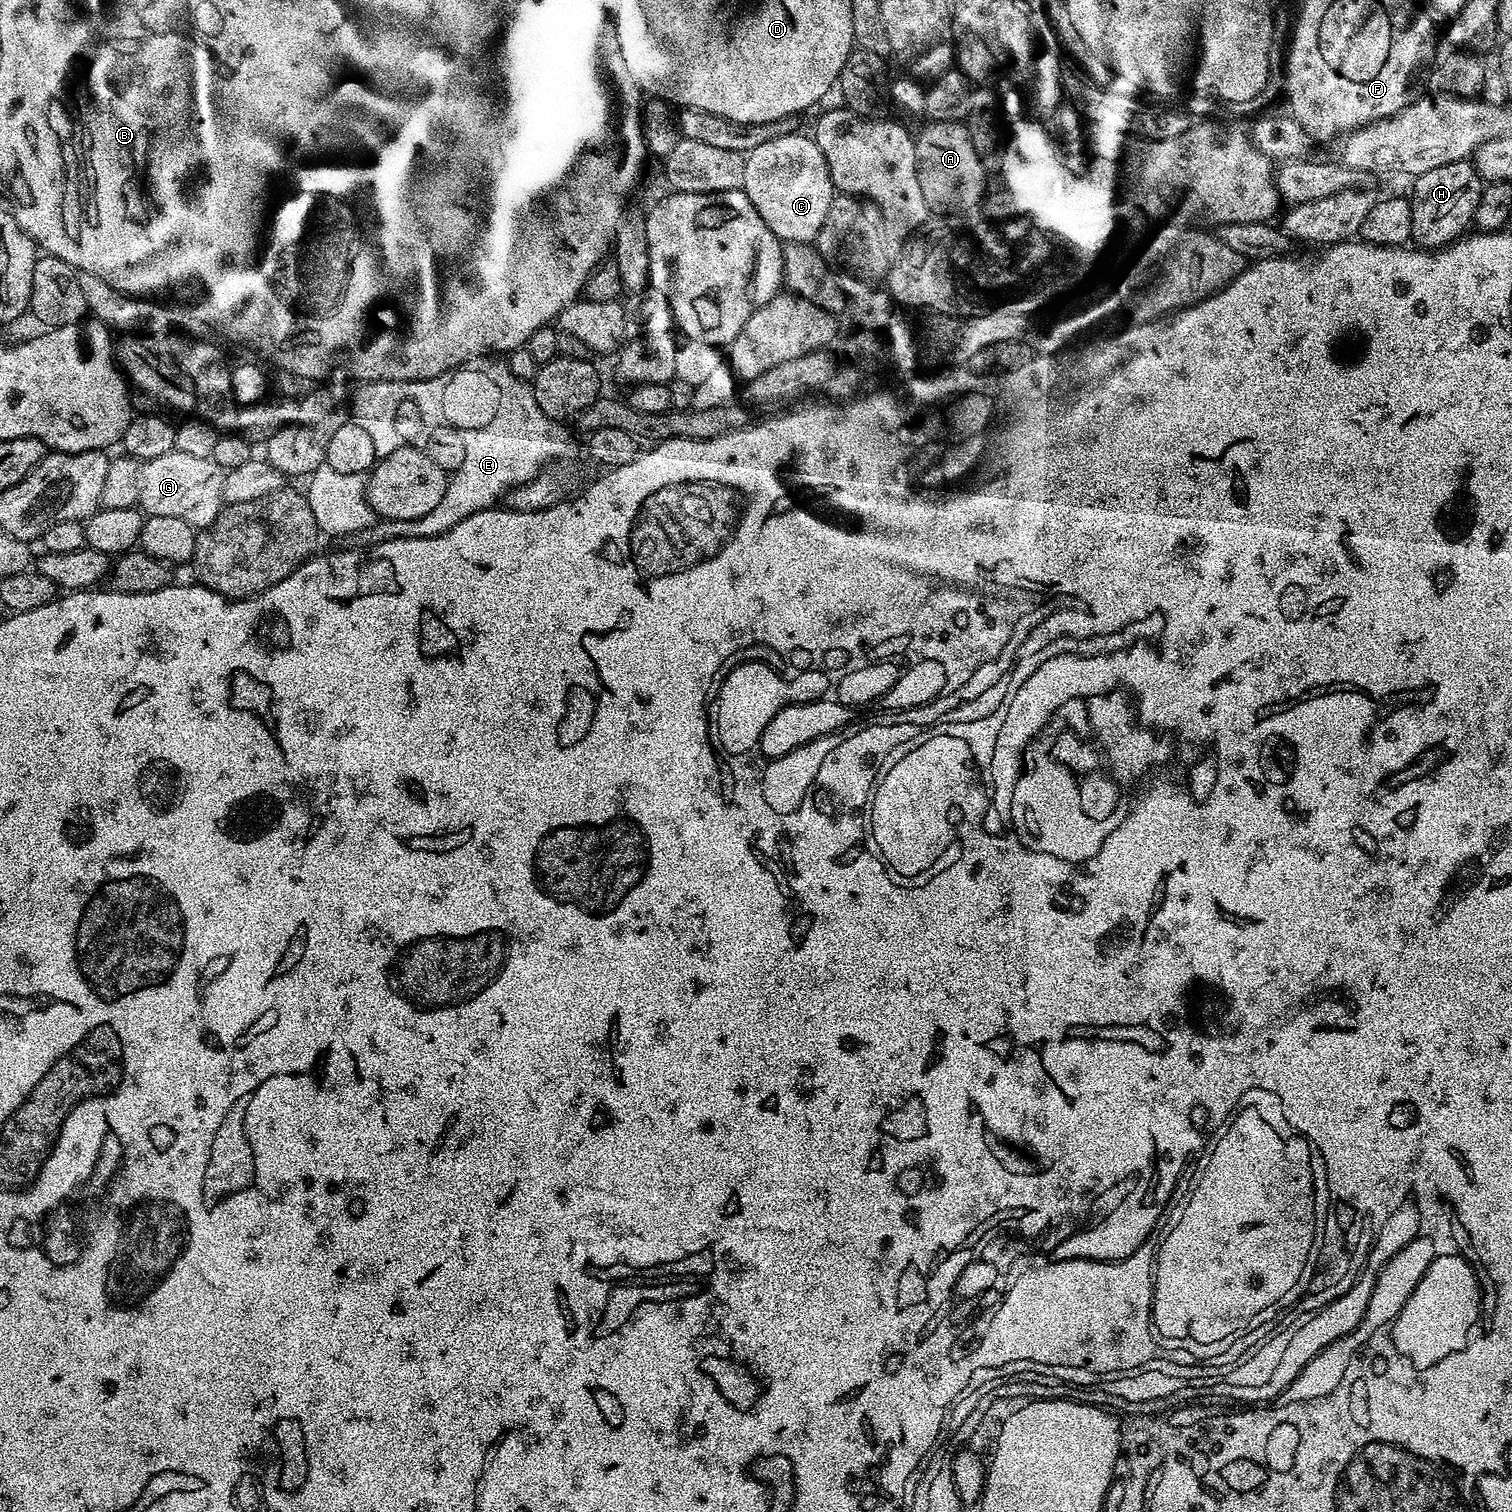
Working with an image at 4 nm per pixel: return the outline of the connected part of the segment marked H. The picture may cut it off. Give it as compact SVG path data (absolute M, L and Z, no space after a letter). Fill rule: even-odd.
M1468 160L1450 162L1446 166L1438 166L1434 170L1426 170L1426 174L1415 177L1411 181L1412 193L1412 238L1411 243L1424 250L1444 250L1448 245L1461 239L1473 227L1472 219L1474 210L1478 210L1480 195L1486 187L1485 181L1481 180L1476 173L1475 163Z

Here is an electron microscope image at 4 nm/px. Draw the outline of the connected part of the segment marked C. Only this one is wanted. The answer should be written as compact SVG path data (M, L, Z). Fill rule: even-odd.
M811 135L779 136L770 142L762 142L744 158L746 178L743 191L750 198L754 210L770 226L773 234L781 242L789 244L813 243L826 222L830 202L834 195L830 170L822 150L818 150Z

